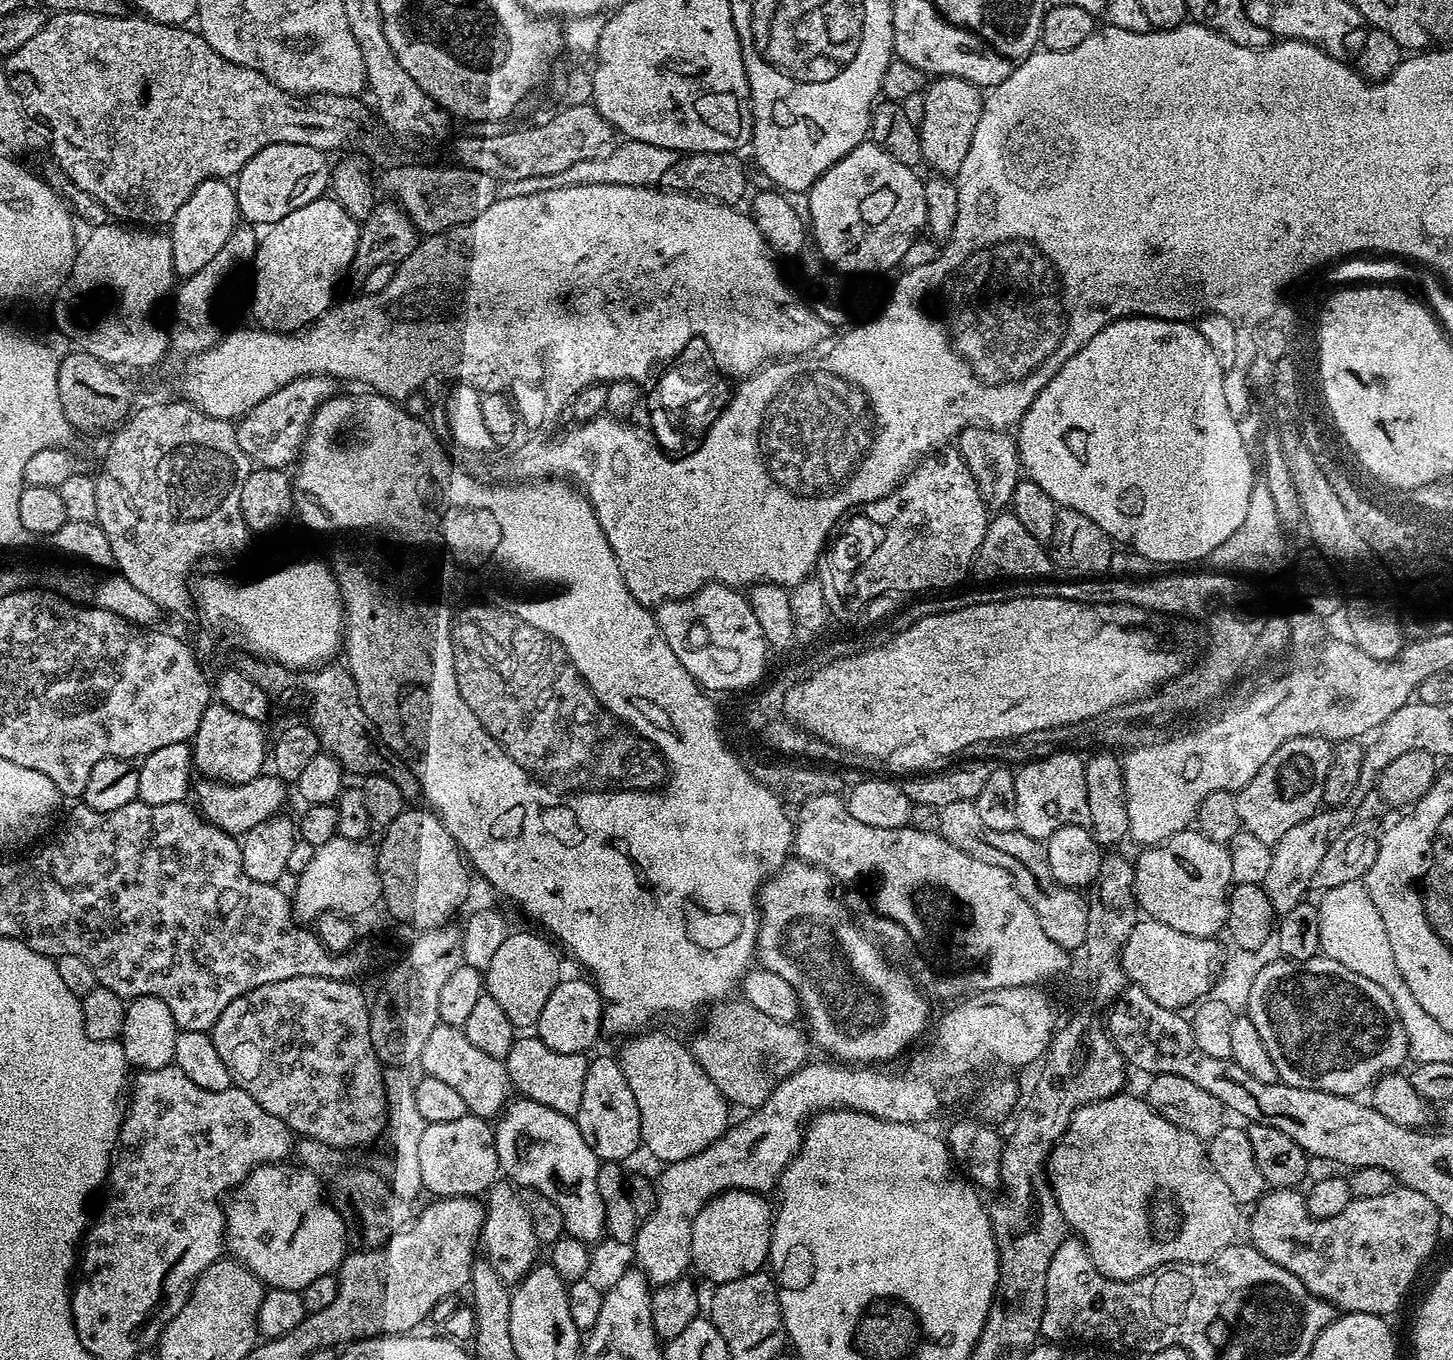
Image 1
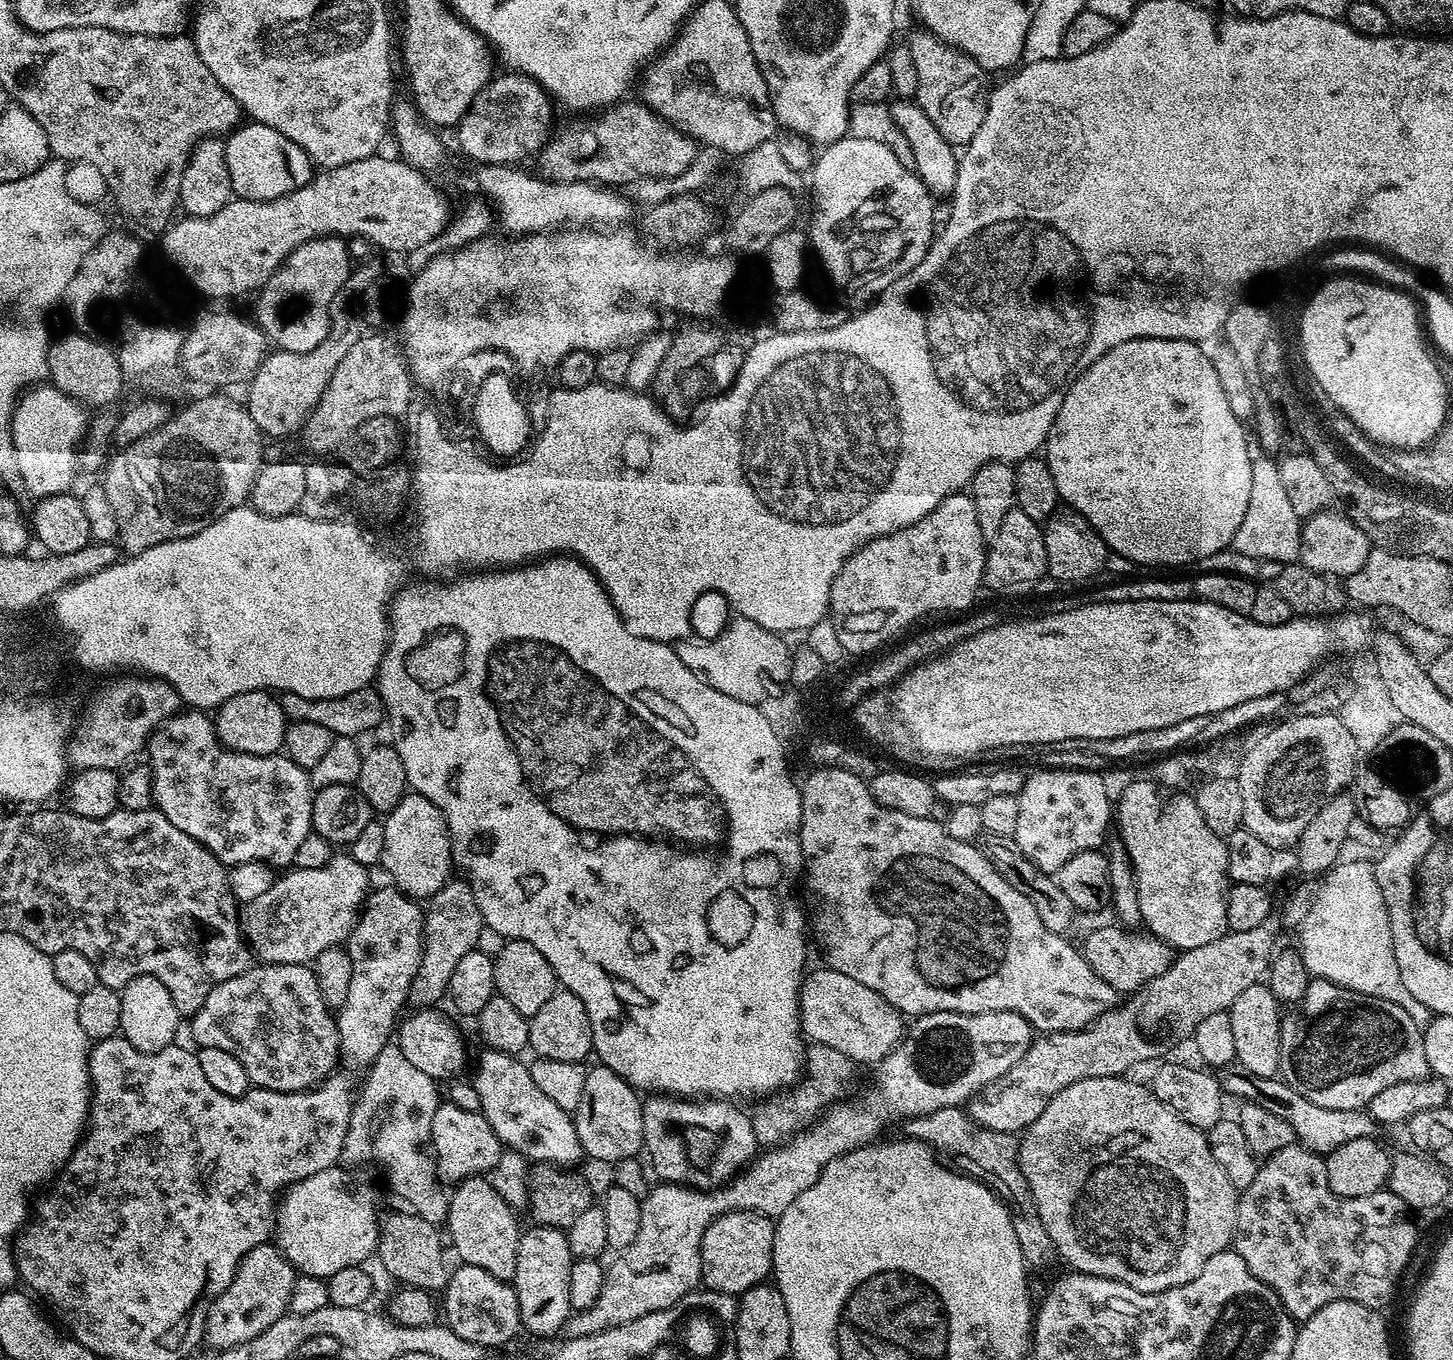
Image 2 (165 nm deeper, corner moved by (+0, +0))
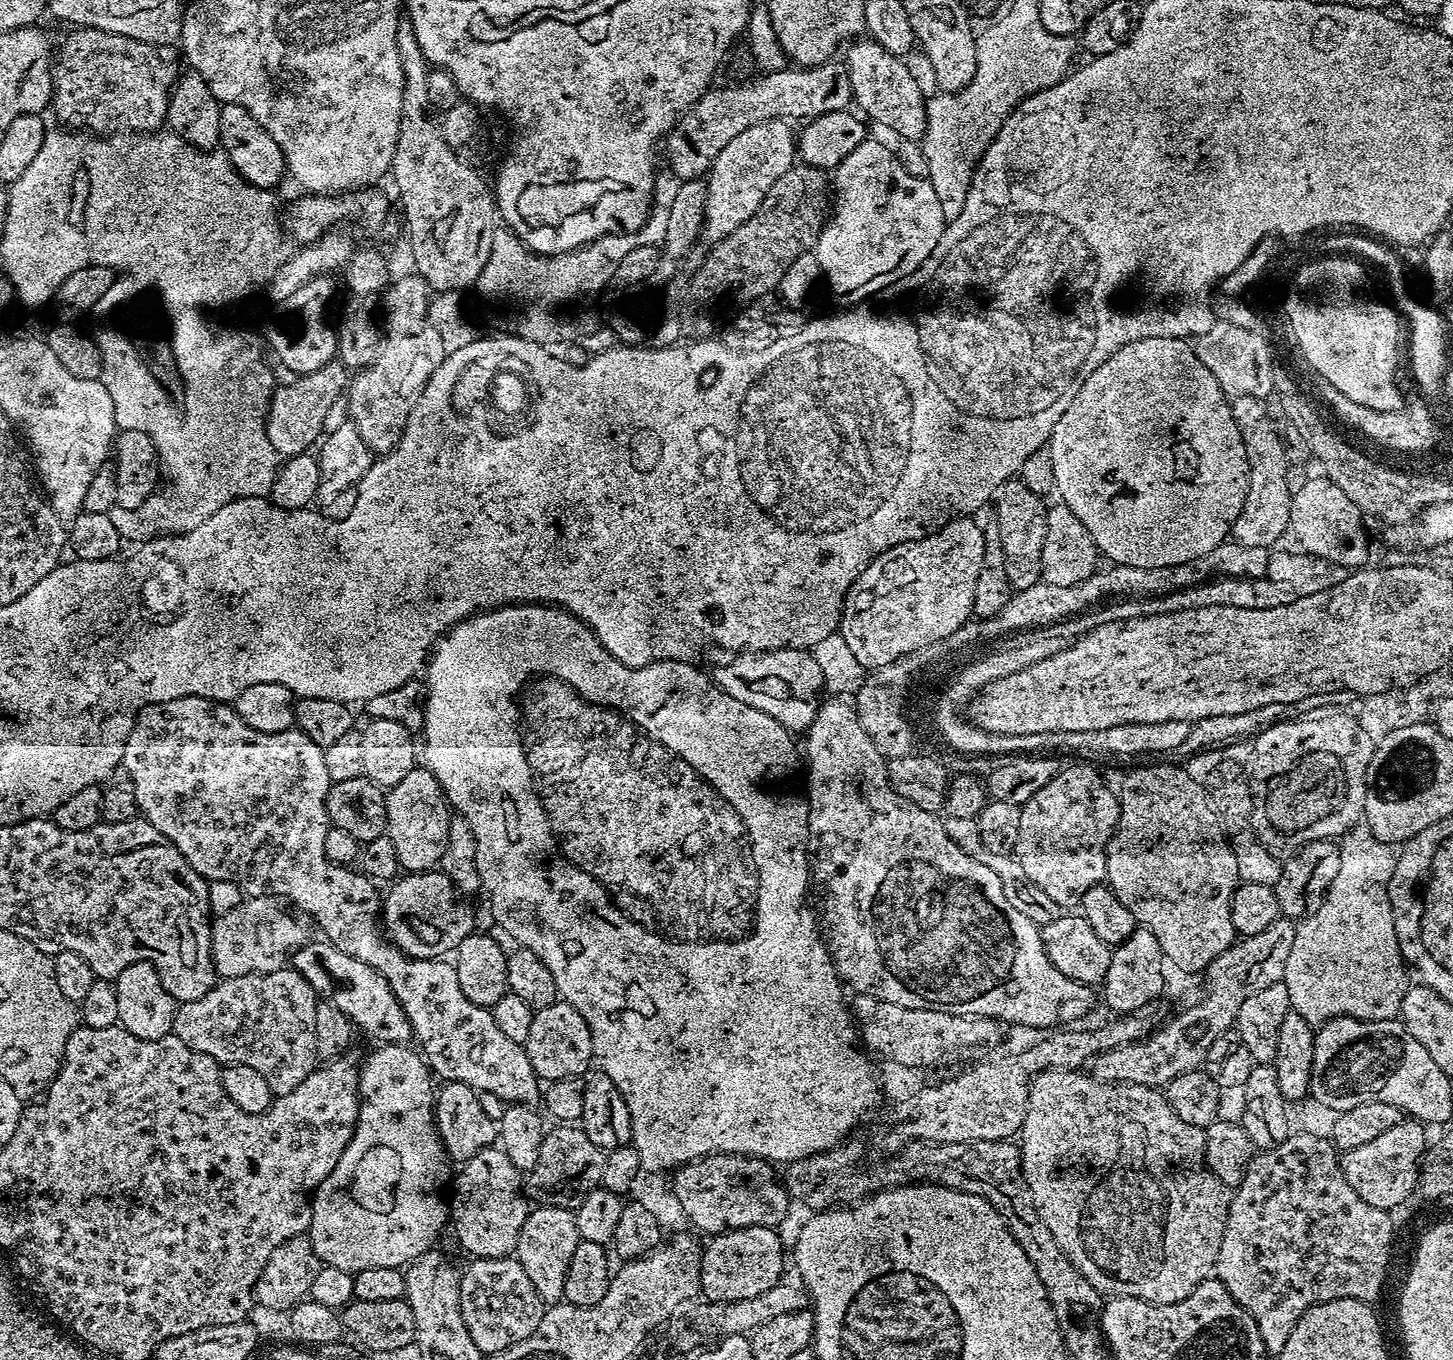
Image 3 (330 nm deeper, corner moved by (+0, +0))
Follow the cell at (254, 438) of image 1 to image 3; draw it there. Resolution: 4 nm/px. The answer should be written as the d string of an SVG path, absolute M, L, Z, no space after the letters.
M418 275L393 280L382 293L380 353L377 354L374 363L367 364L366 367L359 369L351 377L346 389L347 419L358 430L358 434L362 434L365 440L369 442L375 441L375 436L380 436L383 432L389 432L392 438L398 438L404 433L404 427L410 418L410 410L414 410L430 374L434 374L434 370L438 370L438 366L444 361L445 354L442 348L441 335L438 334L438 330L432 324L431 317L428 316L429 301L429 284Z

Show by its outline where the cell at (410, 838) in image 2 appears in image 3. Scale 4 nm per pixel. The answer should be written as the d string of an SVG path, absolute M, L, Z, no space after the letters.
M428 768L410 770L398 786L387 789L386 834L394 842L394 850L398 850L398 862L405 873L430 872L439 865L453 817L438 778Z

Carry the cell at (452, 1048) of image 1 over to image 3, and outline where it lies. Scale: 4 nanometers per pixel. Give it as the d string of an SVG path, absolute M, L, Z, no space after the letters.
M323 938L309 939L307 944L292 953L290 957L291 967L298 974L310 982L317 997L327 998L351 1018L353 1025L360 1028L368 1035L373 1036L380 1044L408 1044L413 1039L412 1027L406 1018L406 1010L398 1002L398 998L392 993L392 988L382 978L378 970L366 966L358 958L350 958L350 954L342 954L338 946Z

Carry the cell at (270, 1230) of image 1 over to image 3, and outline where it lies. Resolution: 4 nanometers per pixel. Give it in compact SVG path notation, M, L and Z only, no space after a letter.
M380 1044L365 1058L360 1069L360 1109L356 1133L350 1138L338 1166L316 1187L312 1221L306 1233L321 1265L353 1274L373 1266L403 1269L424 1252L437 1247L450 1212L440 1201L440 1171L446 1153L436 1133L433 1073L423 1055L408 1044Z

